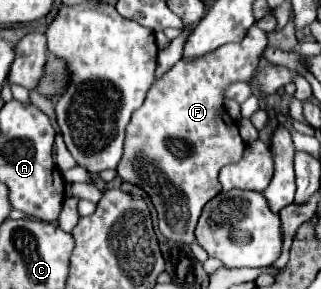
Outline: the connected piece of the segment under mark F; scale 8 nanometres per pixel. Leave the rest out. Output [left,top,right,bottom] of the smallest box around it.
[118,25,268,243]

